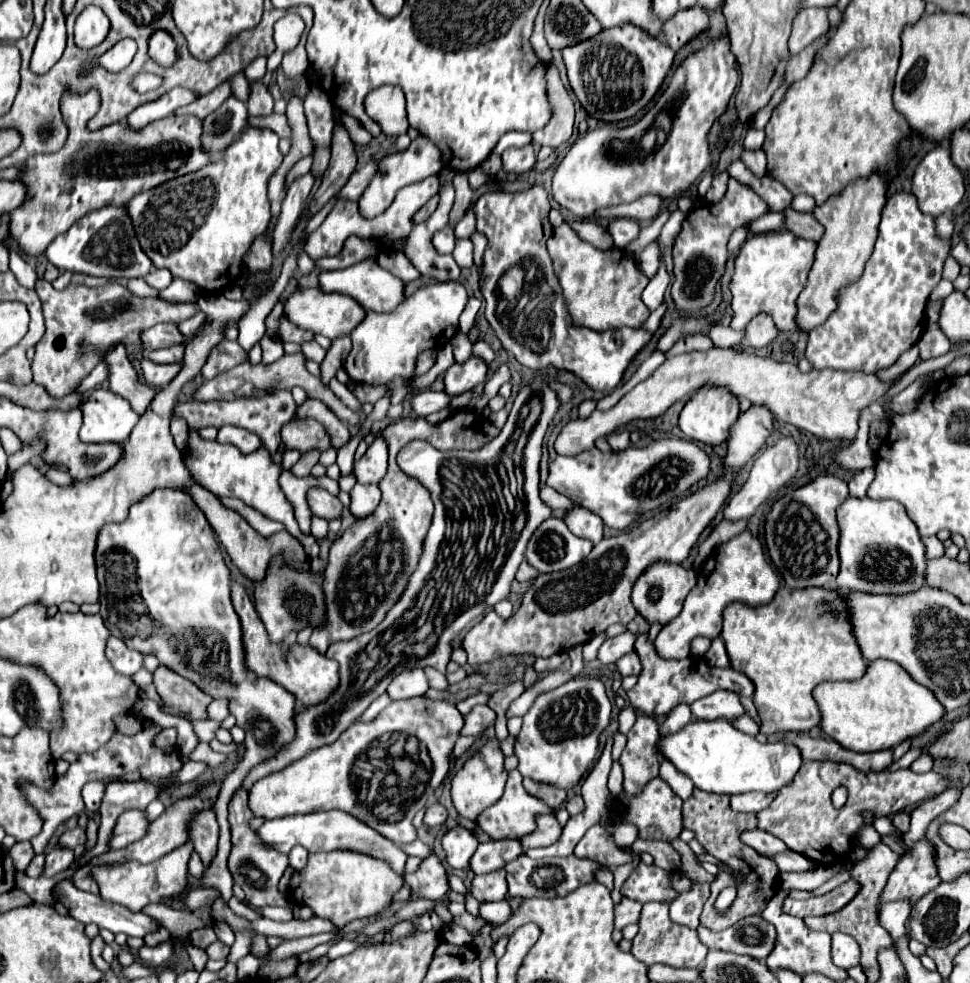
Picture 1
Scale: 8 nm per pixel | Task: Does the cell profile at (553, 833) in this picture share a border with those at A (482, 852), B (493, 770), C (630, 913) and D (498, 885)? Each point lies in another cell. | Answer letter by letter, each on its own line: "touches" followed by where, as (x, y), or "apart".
A: touches (521, 844)
B: apart
C: apart
D: apart

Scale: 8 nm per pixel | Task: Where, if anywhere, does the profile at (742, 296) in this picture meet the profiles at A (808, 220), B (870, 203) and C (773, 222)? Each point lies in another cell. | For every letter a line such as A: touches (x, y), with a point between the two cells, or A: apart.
A: touches (800, 235)
B: touches (804, 287)
C: touches (768, 230)

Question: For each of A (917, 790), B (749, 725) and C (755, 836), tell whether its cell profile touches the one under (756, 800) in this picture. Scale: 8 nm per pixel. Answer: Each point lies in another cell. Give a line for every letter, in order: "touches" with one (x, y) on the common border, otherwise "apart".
A: touches (768, 805)
B: apart
C: apart

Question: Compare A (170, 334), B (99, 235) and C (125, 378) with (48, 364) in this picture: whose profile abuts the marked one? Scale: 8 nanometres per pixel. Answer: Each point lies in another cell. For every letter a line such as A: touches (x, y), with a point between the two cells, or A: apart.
A: touches (156, 324)
B: touches (117, 280)
C: touches (106, 347)

